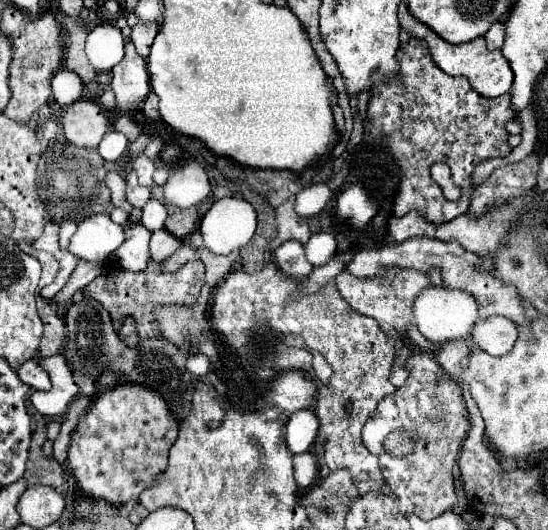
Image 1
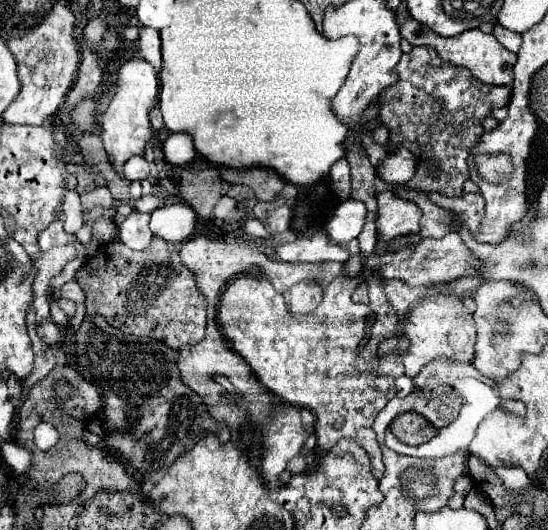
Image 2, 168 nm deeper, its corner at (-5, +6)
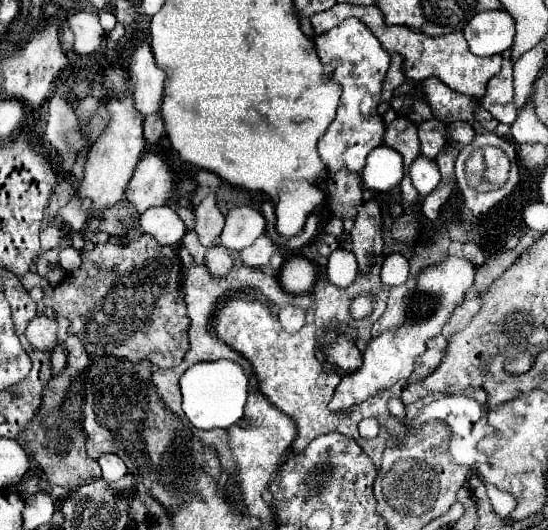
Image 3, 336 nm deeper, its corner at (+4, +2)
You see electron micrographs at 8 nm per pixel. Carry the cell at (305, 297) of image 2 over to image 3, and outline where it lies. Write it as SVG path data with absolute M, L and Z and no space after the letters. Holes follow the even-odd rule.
M281 307L279 309L279 319L283 323L283 329L289 333L297 333L305 325L305 311L299 307Z

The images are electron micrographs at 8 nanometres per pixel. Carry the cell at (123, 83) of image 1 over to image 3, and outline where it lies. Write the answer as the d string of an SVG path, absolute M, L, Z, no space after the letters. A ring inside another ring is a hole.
M125 93L121 99L111 97L107 101L107 109L111 115L111 121L107 129L101 133L101 137L95 141L93 151L87 157L85 171L83 171L83 181L79 183L77 189L77 199L91 199L91 209L89 217L101 219L103 211L113 207L117 201L123 199L123 189L129 183L129 177L135 171L137 161L141 159L145 139L143 139L143 117L133 105L133 93Z

